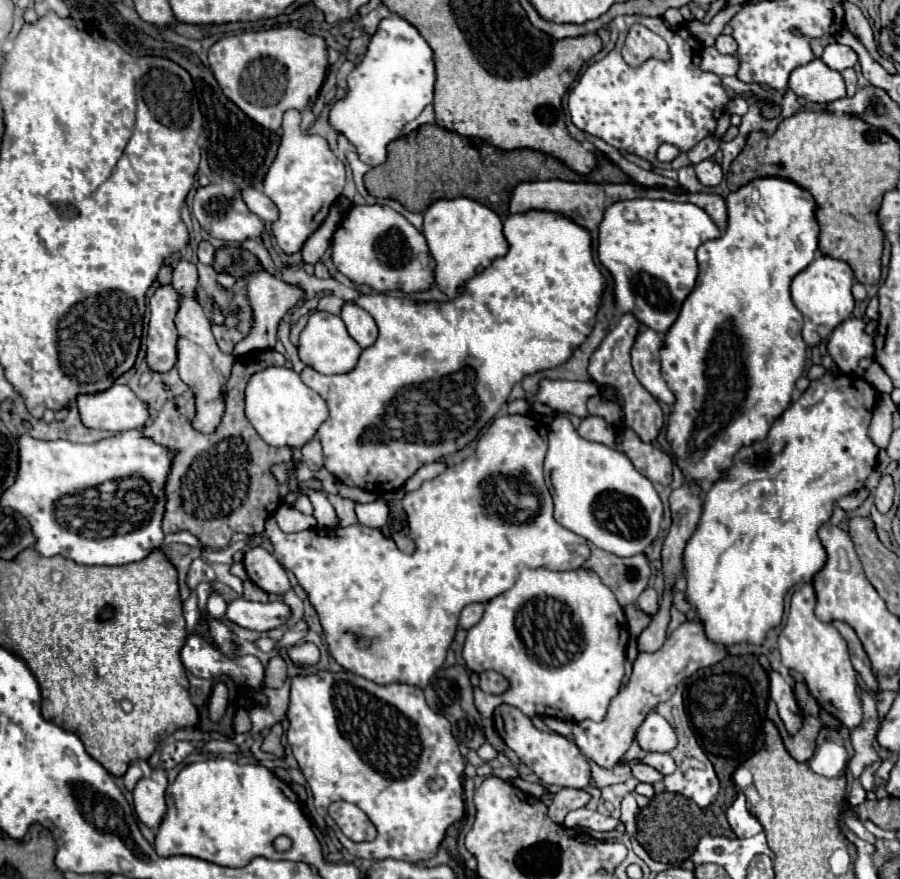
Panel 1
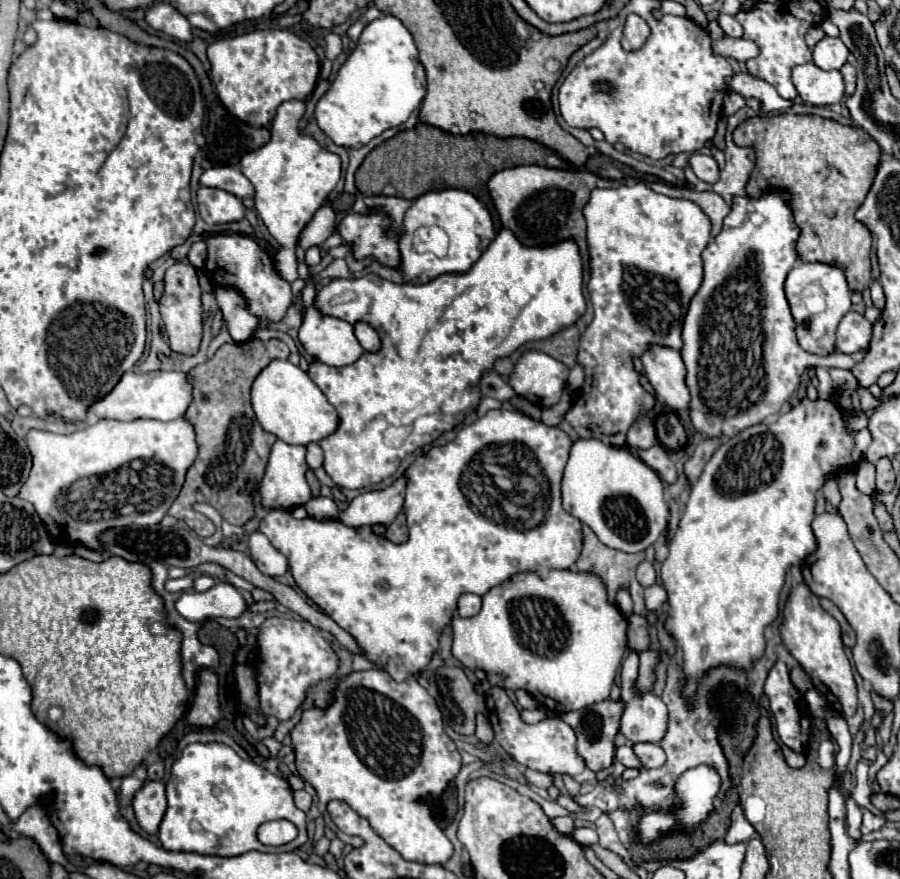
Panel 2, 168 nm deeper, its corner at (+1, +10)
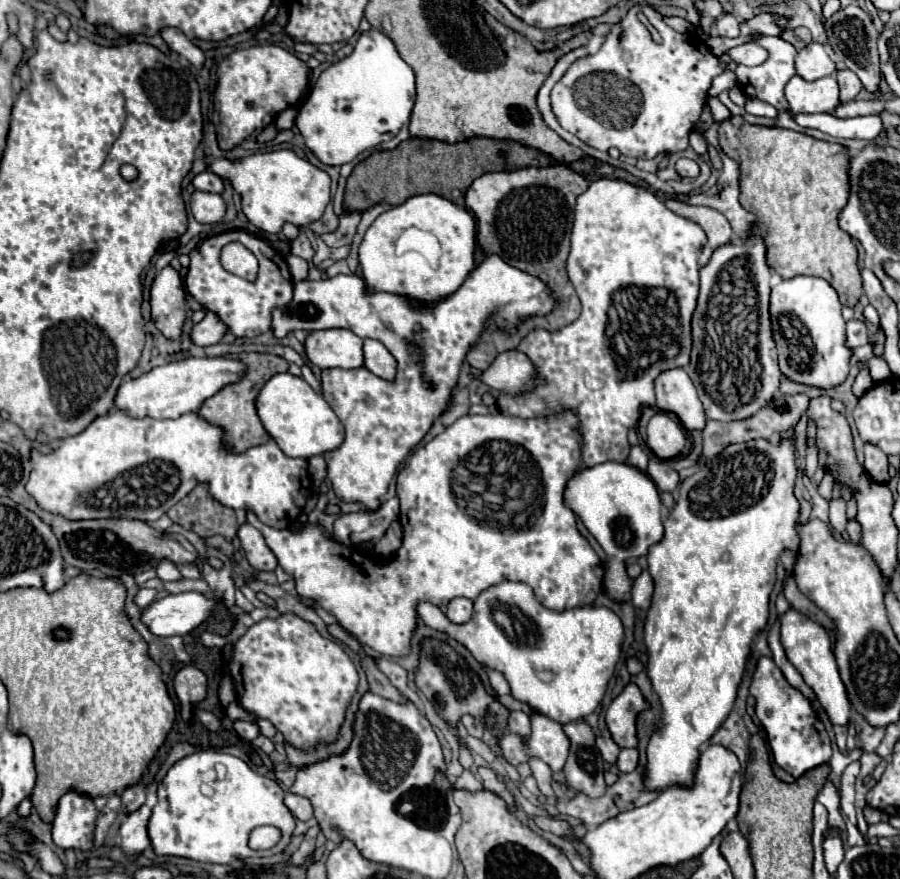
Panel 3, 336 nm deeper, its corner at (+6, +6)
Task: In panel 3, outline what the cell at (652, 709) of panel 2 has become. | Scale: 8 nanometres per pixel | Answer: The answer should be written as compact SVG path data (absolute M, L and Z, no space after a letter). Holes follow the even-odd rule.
M627 683L611 701L605 711L605 723L619 747L637 747L637 715L647 709L649 703L635 683Z

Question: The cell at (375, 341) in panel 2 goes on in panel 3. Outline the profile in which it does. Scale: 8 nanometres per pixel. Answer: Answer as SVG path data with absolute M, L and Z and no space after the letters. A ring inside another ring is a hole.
M365 339L363 341L363 355L365 355L365 367L383 377L383 379L393 379L395 377L395 359L393 355L385 349L383 343L375 341L375 339Z

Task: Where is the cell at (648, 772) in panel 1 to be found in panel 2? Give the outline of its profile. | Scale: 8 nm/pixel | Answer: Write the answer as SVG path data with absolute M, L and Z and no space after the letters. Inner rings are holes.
M616 747L616 751L614 751L614 757L616 757L616 761L620 761L624 767L634 767L634 769L640 769L642 765L638 763L638 757L634 755L634 751L632 751L632 747Z

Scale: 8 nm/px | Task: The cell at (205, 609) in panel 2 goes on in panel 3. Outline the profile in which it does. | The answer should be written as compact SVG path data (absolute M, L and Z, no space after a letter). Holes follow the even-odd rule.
M177 593L153 601L141 619L149 625L153 635L187 635L205 621L209 607L213 607L213 599L203 593Z

